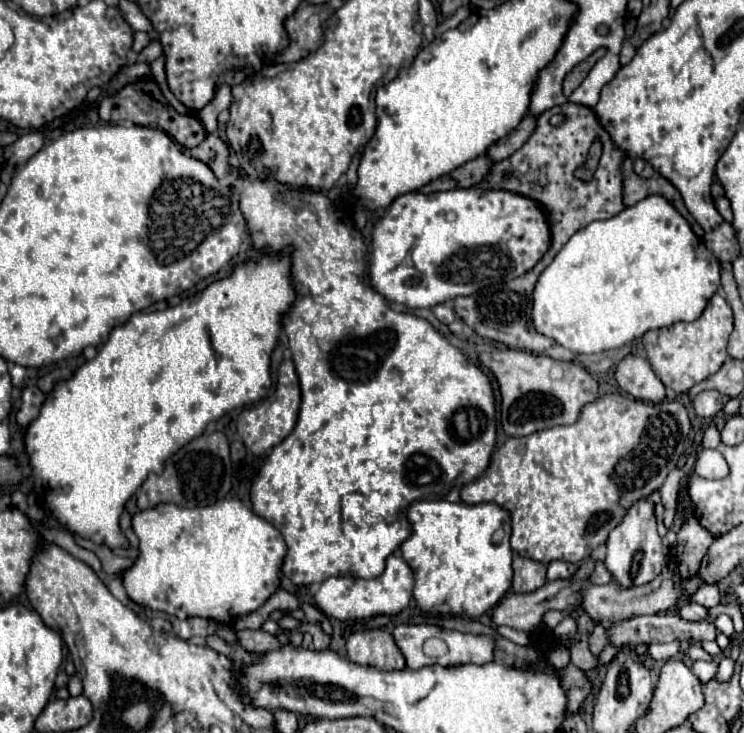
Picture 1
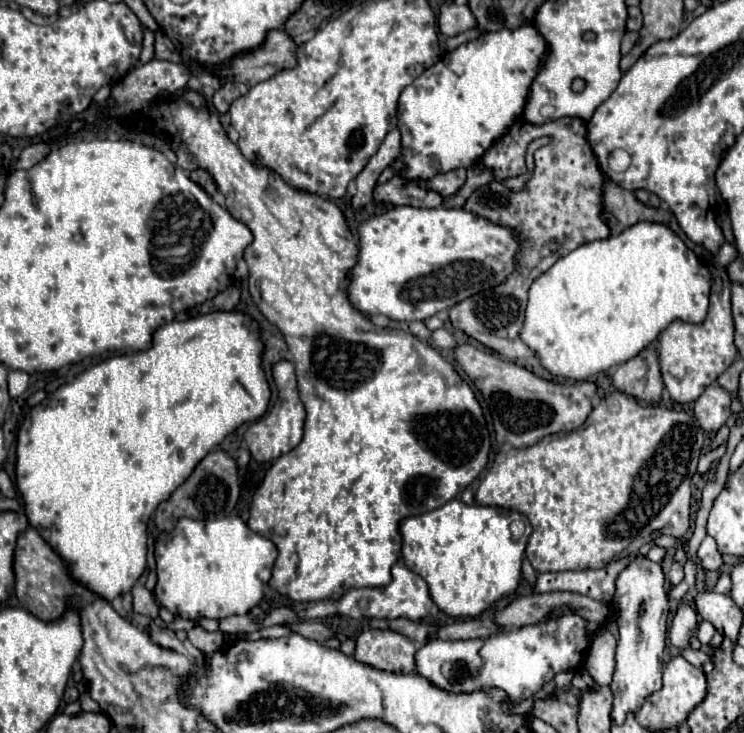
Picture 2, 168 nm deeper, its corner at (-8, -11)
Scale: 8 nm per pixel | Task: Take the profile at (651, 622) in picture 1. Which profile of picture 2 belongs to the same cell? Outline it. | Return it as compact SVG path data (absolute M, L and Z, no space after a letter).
M609 630L595 634L591 650L587 652L585 670L599 686L609 686L615 672L615 636Z

